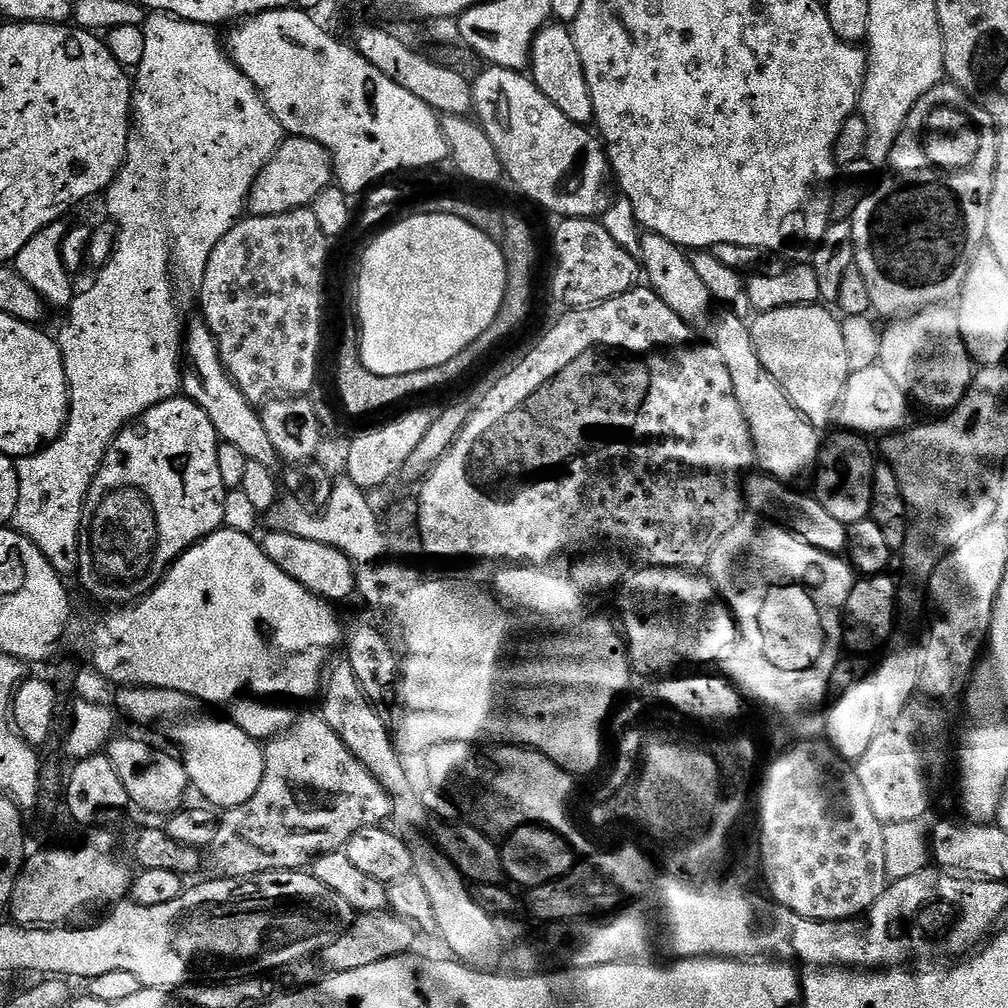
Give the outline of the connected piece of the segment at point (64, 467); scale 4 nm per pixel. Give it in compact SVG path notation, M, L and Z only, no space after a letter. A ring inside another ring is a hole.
M152 14L147 17L148 21L143 21L142 27L146 38L146 51L142 53L142 62L134 69L134 91L132 93L132 111L134 113L134 132L140 137L129 139L128 157L124 159L124 164L120 167L119 174L112 179L112 185L106 189L108 196L108 212L111 223L114 225L116 233L116 249L112 251L112 256L108 263L99 269L100 277L93 282L92 288L88 288L84 293L77 295L70 305L67 313L68 321L64 324L64 329L58 335L62 362L66 370L66 382L68 383L68 421L64 423L63 430L60 431L60 439L53 440L52 443L44 445L38 452L31 456L21 456L16 460L16 473L18 474L18 506L14 517L15 531L22 533L54 566L54 570L61 574L67 572L75 573L80 567L80 523L84 517L84 500L88 496L88 491L92 485L92 479L100 469L100 463L104 461L104 456L108 452L108 447L114 442L114 438L123 430L124 425L135 420L146 410L158 406L162 402L173 399L181 391L180 370L182 367L182 324L180 328L180 312L176 309L176 296L172 293L172 256L188 272L203 274L206 270L206 262L218 246L222 237L236 225L236 221L245 215L248 203L248 191L252 189L252 183L256 180L256 175L264 169L268 159L270 159L280 149L281 144L286 139L286 133L282 125L274 118L274 114L266 106L266 102L260 96L259 90L242 74L242 70L232 61L232 57L216 41L215 27L206 24L195 24L189 20L179 20L177 16L167 14Z

